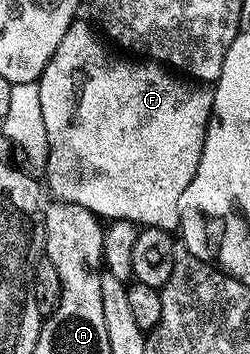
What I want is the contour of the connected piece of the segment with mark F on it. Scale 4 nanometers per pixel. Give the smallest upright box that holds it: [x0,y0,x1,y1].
[38,18,213,233]

